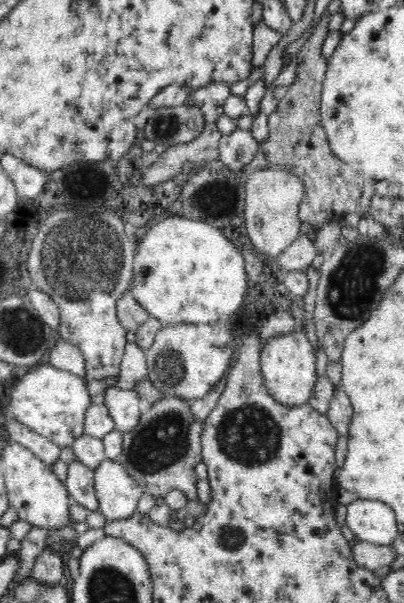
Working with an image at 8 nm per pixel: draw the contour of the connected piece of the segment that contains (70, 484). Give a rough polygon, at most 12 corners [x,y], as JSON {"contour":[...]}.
{"contour":[[74,458],[65,487],[69,498],[99,510],[93,470]]}

